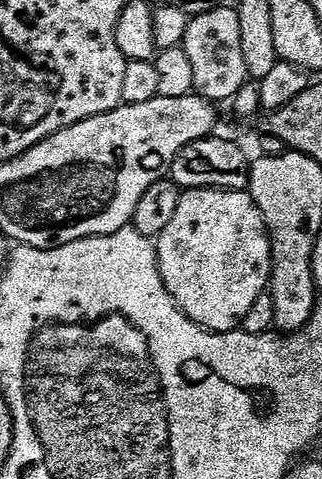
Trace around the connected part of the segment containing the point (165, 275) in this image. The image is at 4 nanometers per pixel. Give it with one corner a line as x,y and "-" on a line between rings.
189,190
180,193
177,212
173,215
173,221
169,223
169,228
165,228
165,232
161,232
161,236
157,239
157,249
161,280
167,291
173,296
176,306
179,307
182,314
189,316
189,320
193,320
213,334
228,334
230,330
240,329
245,312
249,312
249,308
253,308
257,296
265,293
271,281
271,236
267,233
263,213
257,208
257,204
247,190

